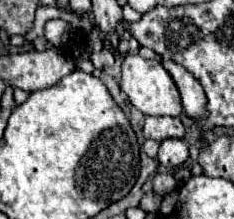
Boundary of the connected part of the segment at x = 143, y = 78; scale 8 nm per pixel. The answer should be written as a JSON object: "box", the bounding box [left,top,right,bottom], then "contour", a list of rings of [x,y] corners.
{"box":[121,53,183,117],"contour":[[[139,53],[137,55],[127,55],[121,65],[121,91],[127,95],[129,103],[139,109],[145,115],[169,115],[169,117],[179,117],[183,107],[181,107],[181,97],[179,91],[171,79],[171,75],[163,69],[163,65],[156,59],[143,59]]]}

